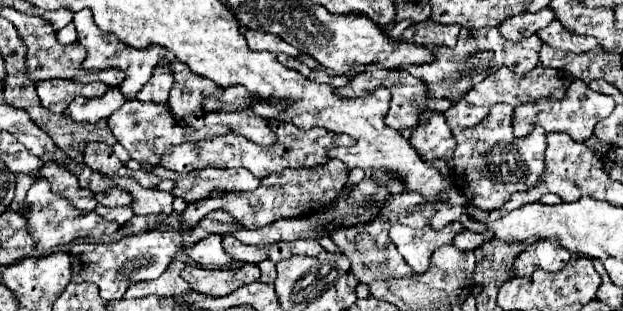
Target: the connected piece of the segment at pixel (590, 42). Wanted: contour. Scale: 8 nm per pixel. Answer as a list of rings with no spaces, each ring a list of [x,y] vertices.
[[[554,20],[546,28],[542,28],[538,32],[538,38],[544,44],[552,46],[552,48],[566,50],[566,52],[576,52],[576,54],[588,52],[588,50],[598,46],[598,42],[594,38],[590,38],[590,36],[574,36],[574,34],[570,34],[562,24],[558,24],[558,20]]]

